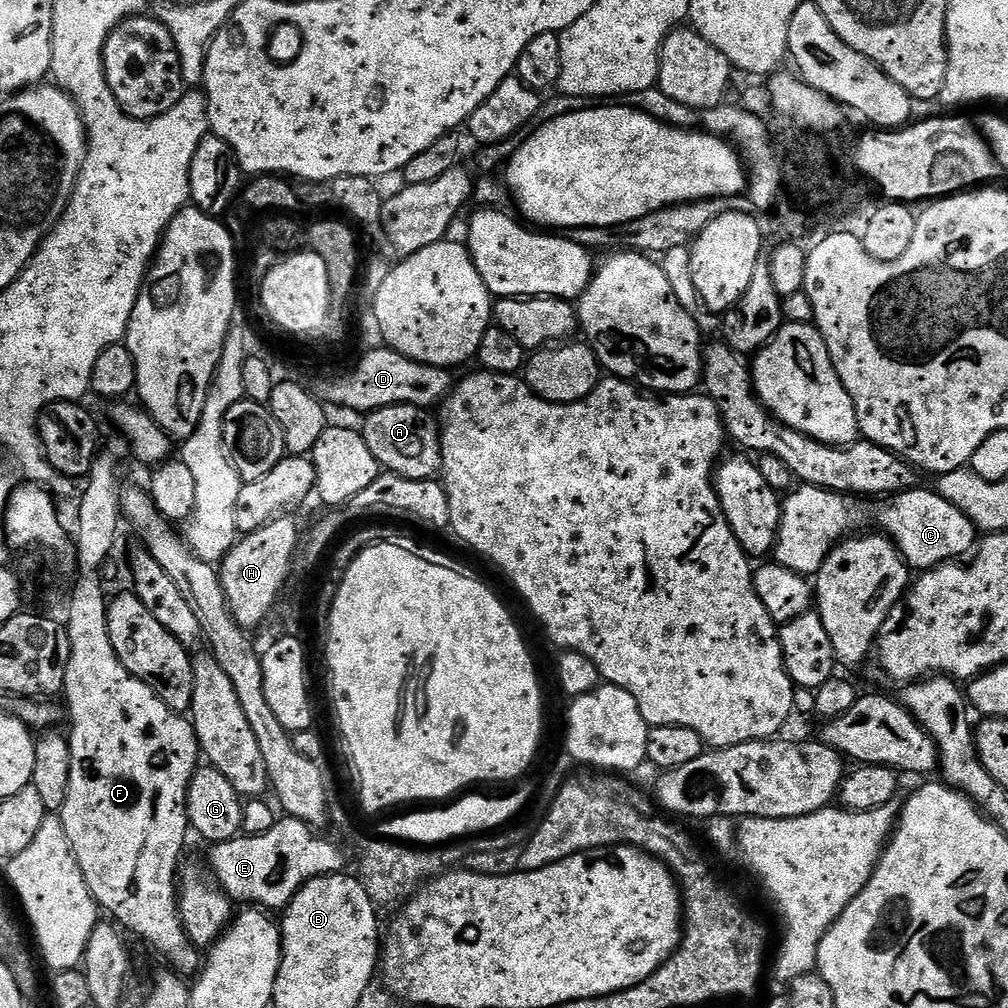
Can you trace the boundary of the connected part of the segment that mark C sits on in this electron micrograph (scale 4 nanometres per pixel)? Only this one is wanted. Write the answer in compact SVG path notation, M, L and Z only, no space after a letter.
M800 484L783 497L780 505L780 529L776 535L774 549L775 563L781 564L786 570L794 570L794 574L799 576L815 577L816 573L822 570L822 562L826 562L832 549L841 540L861 530L875 529L872 528L875 524L880 527L877 529L896 545L905 564L912 570L927 570L937 568L939 564L959 561L964 555L967 557L978 544L976 525L970 522L970 518L966 518L966 514L962 514L962 510L958 510L958 506L946 502L946 498L942 498L935 490L928 489L927 492L923 486L917 486L909 488L907 492L897 492L880 503L869 502L855 494L828 492L818 486Z

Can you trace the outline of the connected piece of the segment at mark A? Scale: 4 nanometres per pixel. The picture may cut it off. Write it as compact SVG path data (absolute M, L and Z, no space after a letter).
M391 404L367 413L363 420L366 446L370 446L384 472L411 480L431 480L441 471L440 426L429 409L416 404Z

